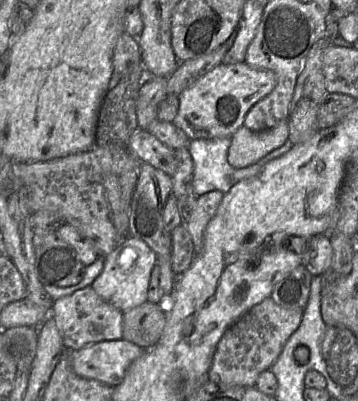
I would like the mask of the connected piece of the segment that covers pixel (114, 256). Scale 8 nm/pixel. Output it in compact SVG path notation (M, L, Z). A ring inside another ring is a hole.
M127 236L104 259L104 268L91 287L105 301L126 312L147 301L150 274L157 254L141 239Z

